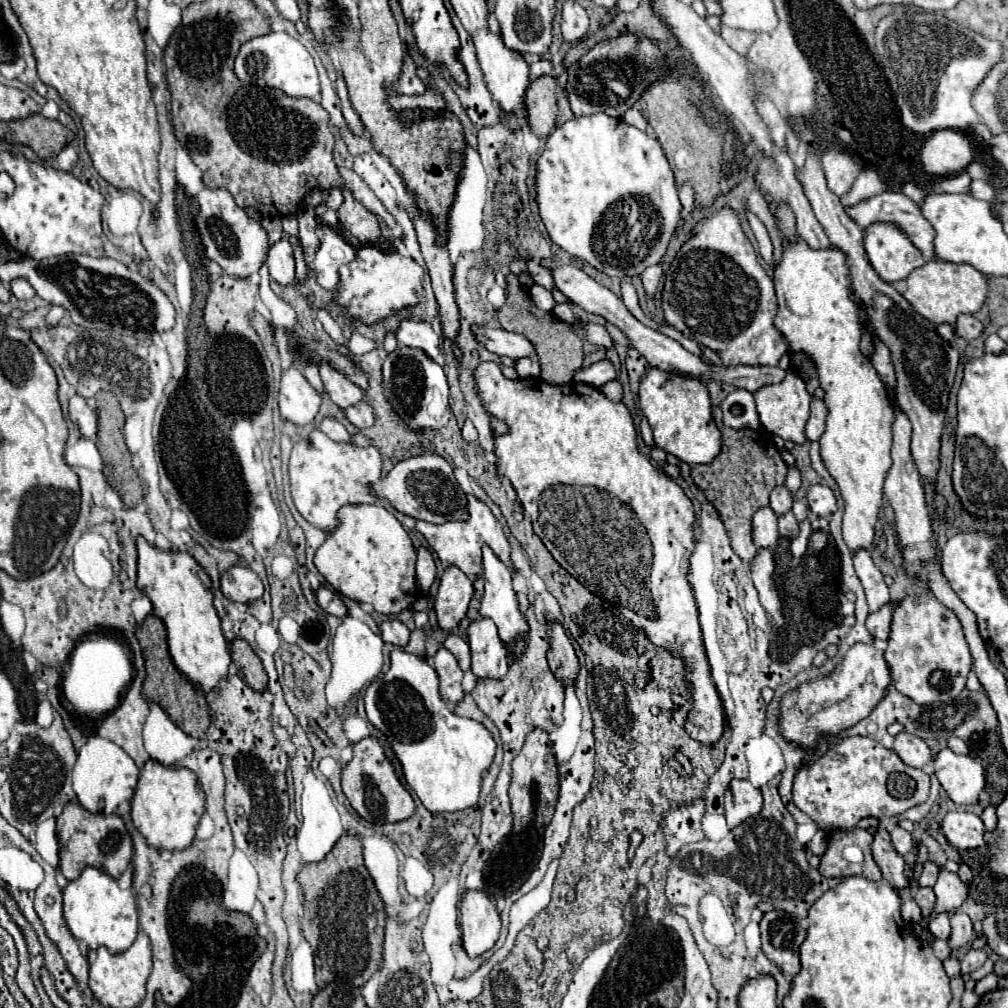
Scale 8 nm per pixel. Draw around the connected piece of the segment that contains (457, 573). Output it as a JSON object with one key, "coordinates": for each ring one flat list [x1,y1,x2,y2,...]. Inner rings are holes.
{"coordinates":[[447,566,441,576,439,592,433,604,437,612,437,622,443,630,451,632,453,628,457,628,461,618,467,614,467,606,473,594,473,582,457,566]]}

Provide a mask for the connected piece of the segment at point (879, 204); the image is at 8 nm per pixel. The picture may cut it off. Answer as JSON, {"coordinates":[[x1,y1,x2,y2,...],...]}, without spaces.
{"coordinates":[[883,192,879,196,873,196,871,200,863,200,859,202,857,206,853,208,847,208,845,210,849,214,851,220,855,220,861,228,867,228,869,224,873,222,893,222,897,224,903,232,907,232,909,240,921,250,921,254,927,258,927,260,935,260,935,248,933,248,933,238,935,238,935,232,933,232,933,226,929,224,929,220,925,220,925,216,921,214,921,208,917,202,913,202,911,198,907,198,905,194,901,192]]}

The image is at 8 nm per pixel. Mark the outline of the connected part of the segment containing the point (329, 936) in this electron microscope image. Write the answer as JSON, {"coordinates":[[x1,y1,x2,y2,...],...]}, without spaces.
{"coordinates":[[351,834,341,836,323,860,305,864,297,880,305,892,301,926,315,952,317,984,325,986,335,978,351,976,355,986,363,986,381,966,385,908,363,864,361,840]]}

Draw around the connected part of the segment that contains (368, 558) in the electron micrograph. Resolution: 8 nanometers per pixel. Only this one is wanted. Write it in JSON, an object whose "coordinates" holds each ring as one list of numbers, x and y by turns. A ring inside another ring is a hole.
{"coordinates":[[347,504,339,510,341,524,315,552,315,566,343,596,369,602,381,614,395,616,413,606,421,592,415,584,417,550,399,520,379,504]]}

